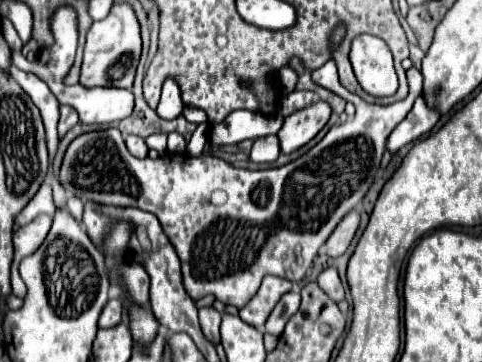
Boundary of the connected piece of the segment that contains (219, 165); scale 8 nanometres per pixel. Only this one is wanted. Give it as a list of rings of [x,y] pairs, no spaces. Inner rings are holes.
[[[329,59],[325,65],[315,69],[311,73],[313,83],[351,101],[356,108],[355,117],[341,125],[333,125],[329,133],[313,149],[309,149],[305,155],[301,155],[299,159],[283,167],[271,167],[261,171],[235,169],[227,161],[211,153],[203,153],[199,157],[167,153],[157,159],[149,159],[149,157],[137,159],[127,151],[121,131],[113,127],[101,133],[85,133],[77,137],[65,153],[59,179],[67,193],[71,191],[83,201],[121,205],[121,207],[139,207],[155,213],[165,235],[169,237],[169,241],[173,243],[181,259],[181,271],[189,295],[197,301],[213,293],[219,301],[241,309],[257,293],[257,287],[261,285],[265,275],[277,275],[289,281],[301,281],[313,257],[317,255],[319,247],[331,235],[333,227],[341,221],[341,215],[345,215],[347,211],[359,205],[367,189],[373,185],[373,177],[385,153],[385,143],[389,133],[407,117],[415,99],[421,95],[421,83],[423,83],[421,71],[411,67],[406,71],[406,76],[409,84],[407,99],[397,101],[393,105],[375,105],[375,103],[367,103],[359,95],[341,87],[333,59]]]

